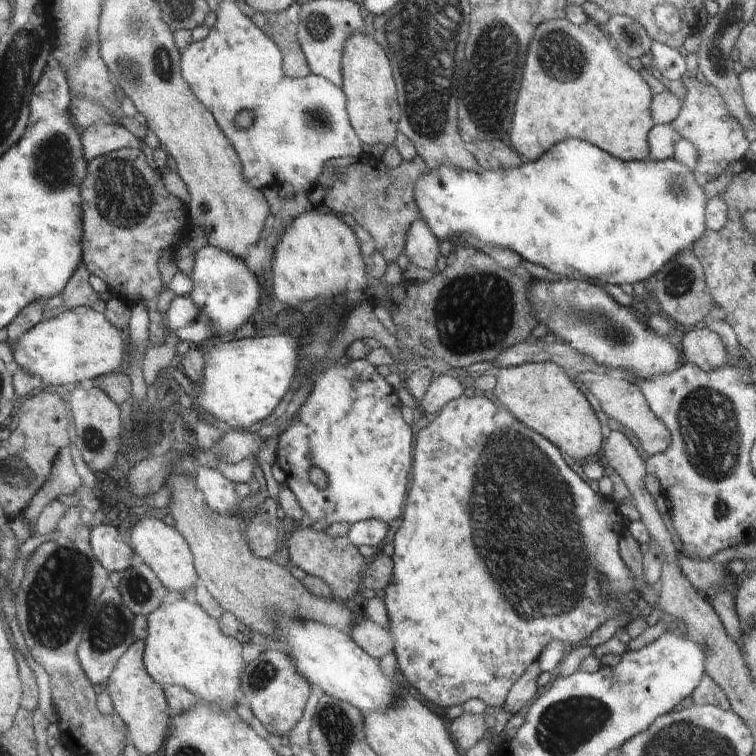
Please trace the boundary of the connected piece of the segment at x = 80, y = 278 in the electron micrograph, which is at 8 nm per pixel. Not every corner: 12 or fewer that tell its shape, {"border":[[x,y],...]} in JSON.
{"border":[[84,263],[62,290],[63,309],[86,306],[99,313],[105,300],[90,286]]}

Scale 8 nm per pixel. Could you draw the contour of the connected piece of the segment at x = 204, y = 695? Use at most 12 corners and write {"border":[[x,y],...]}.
{"border":[[191,598],[147,617],[146,670],[222,712],[242,644]]}

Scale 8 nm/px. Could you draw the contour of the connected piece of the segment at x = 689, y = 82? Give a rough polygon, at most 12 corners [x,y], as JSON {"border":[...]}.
{"border":[[692,77],[670,123],[697,146],[698,184],[740,160],[748,140],[715,86]]}

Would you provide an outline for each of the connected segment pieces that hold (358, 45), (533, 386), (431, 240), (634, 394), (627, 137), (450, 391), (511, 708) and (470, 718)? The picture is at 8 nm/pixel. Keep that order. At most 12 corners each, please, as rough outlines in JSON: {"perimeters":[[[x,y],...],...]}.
{"perimeters":[[[370,33],[346,46],[346,112],[368,146],[400,132],[388,58]],[[552,362],[494,371],[514,418],[586,462],[602,448],[584,394]],[[426,220],[408,228],[404,253],[416,268],[439,267],[440,244]],[[593,372],[578,382],[609,418],[634,433],[648,456],[671,432],[632,380]],[[592,20],[542,22],[510,144],[650,161],[654,86]],[[435,375],[418,404],[423,414],[438,414],[469,391],[467,383]],[[538,662],[516,680],[503,709],[522,713],[534,700]],[[463,713],[450,722],[450,734],[465,752],[488,728],[485,715]]]}

